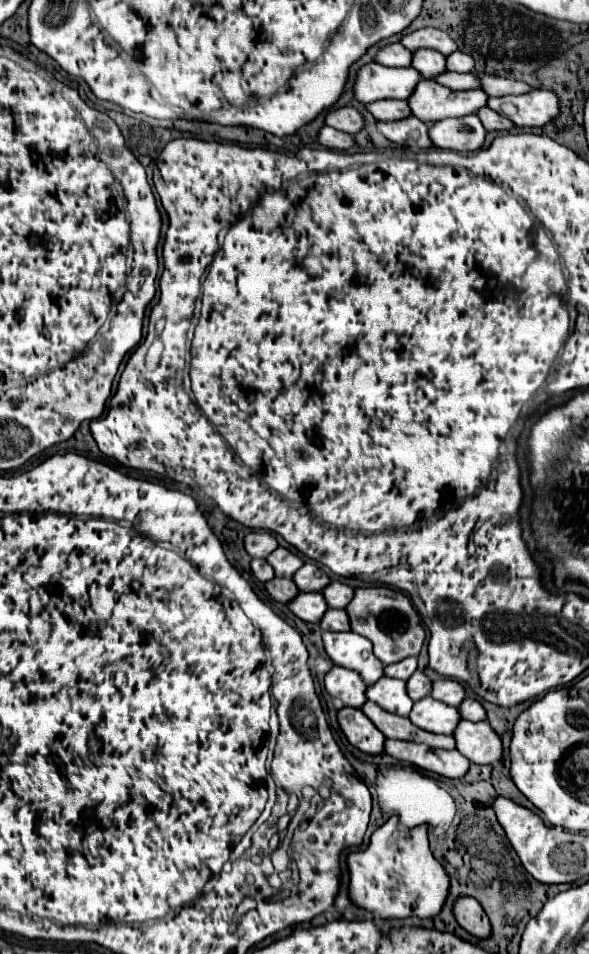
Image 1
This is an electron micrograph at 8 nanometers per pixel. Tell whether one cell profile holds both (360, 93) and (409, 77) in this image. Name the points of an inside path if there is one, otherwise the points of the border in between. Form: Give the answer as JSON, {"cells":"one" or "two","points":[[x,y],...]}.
{"cells":"one","points":[[382,82]]}

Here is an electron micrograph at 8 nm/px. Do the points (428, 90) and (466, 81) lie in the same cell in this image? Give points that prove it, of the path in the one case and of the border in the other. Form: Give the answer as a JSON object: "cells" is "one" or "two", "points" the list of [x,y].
{"cells":"two","points":[[433,79],[434,81],[437,81],[439,84],[441,84],[441,86],[446,86],[451,90],[463,91],[480,89]]}

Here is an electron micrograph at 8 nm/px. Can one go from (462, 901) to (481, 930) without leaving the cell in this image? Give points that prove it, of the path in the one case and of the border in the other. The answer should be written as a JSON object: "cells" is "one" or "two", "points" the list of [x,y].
{"cells":"one","points":[[470,915]]}

